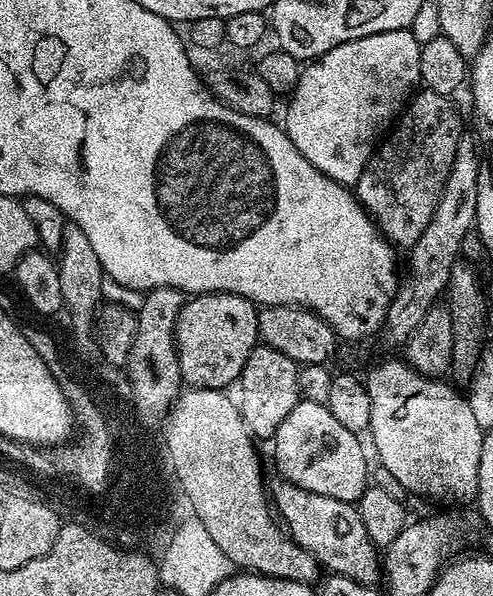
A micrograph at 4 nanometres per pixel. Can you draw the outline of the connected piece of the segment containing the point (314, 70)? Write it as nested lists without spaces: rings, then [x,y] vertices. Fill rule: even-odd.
[[[397,29],[340,43],[340,47],[332,47],[332,51],[328,51],[323,57],[316,57],[309,62],[303,68],[294,92],[289,94],[290,106],[286,109],[286,121],[284,120],[284,128],[296,151],[300,151],[300,155],[304,155],[304,159],[308,159],[312,167],[328,175],[328,179],[347,187],[357,186],[380,138],[419,88],[422,80],[421,50],[422,42],[416,40],[410,29]]]

